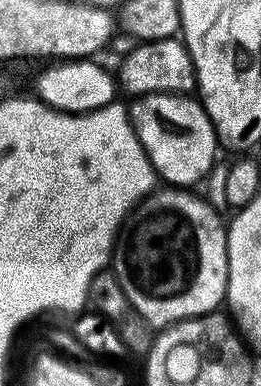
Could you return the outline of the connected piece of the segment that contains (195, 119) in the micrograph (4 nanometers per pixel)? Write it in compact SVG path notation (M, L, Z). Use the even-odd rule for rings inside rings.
M141 94L130 106L132 126L136 130L138 140L150 160L153 171L165 178L167 185L172 188L192 188L195 182L200 182L212 170L216 162L218 139L216 129L203 105L195 97L186 94Z

